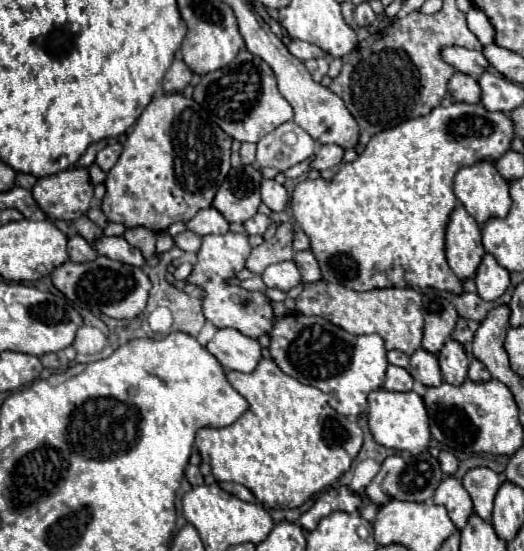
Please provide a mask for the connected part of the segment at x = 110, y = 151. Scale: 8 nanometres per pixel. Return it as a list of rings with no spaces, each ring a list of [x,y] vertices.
[[[120,142],[108,144],[108,146],[104,146],[104,148],[98,152],[98,156],[96,156],[96,164],[98,164],[104,172],[108,172],[108,170],[116,164],[120,152],[122,152],[122,144],[120,144]]]

